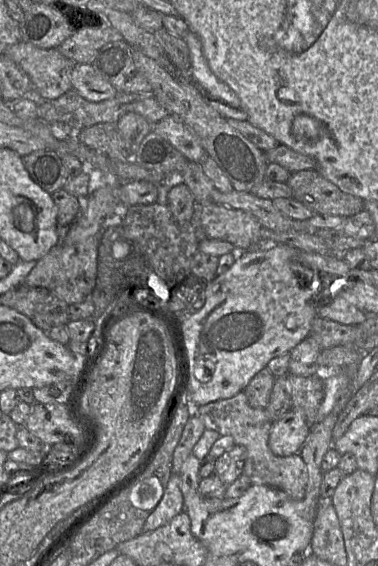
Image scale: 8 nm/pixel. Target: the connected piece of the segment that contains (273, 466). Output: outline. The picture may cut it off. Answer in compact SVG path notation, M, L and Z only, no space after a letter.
M239 392L229 399L217 400L201 406L194 407L194 414L203 420L205 429L214 430L220 436L230 435L235 445L247 449L243 475L246 475L253 485L264 485L284 491L291 499L298 501L305 497L308 482L306 465L300 454L279 457L269 448L269 432L272 422L265 409L252 408L244 392Z

